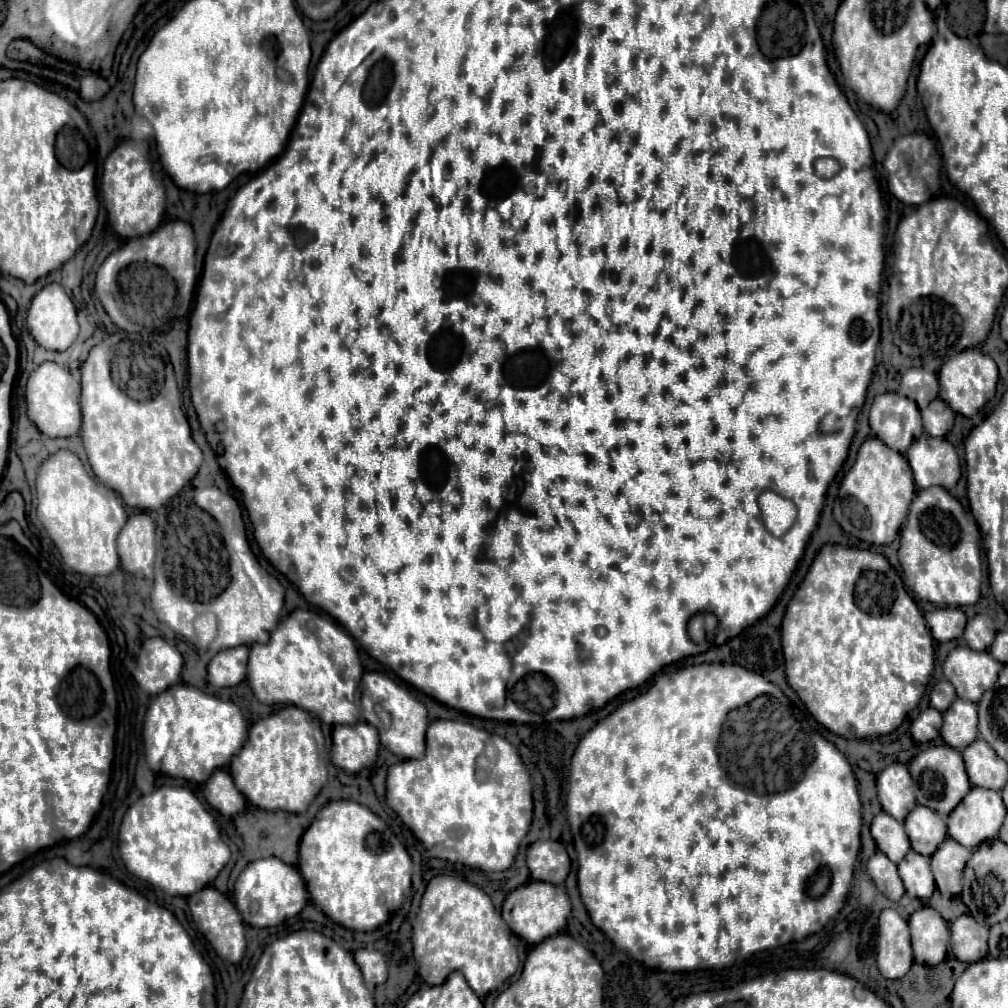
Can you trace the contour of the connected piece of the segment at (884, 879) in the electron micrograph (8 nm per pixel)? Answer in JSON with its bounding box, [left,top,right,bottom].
[866,853,904,901]

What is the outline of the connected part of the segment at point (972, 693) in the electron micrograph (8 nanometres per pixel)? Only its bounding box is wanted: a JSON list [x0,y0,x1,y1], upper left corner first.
[942,647,1002,703]

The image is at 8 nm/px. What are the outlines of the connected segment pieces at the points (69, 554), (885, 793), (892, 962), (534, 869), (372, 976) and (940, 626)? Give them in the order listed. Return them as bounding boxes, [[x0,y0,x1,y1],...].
[[38,451,128,575],[878,763,916,823],[878,909,912,979],[528,841,570,883],[354,947,388,989],[924,607,966,641]]

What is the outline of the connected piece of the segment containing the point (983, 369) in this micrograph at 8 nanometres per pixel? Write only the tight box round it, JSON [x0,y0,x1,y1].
[938,347,998,417]

